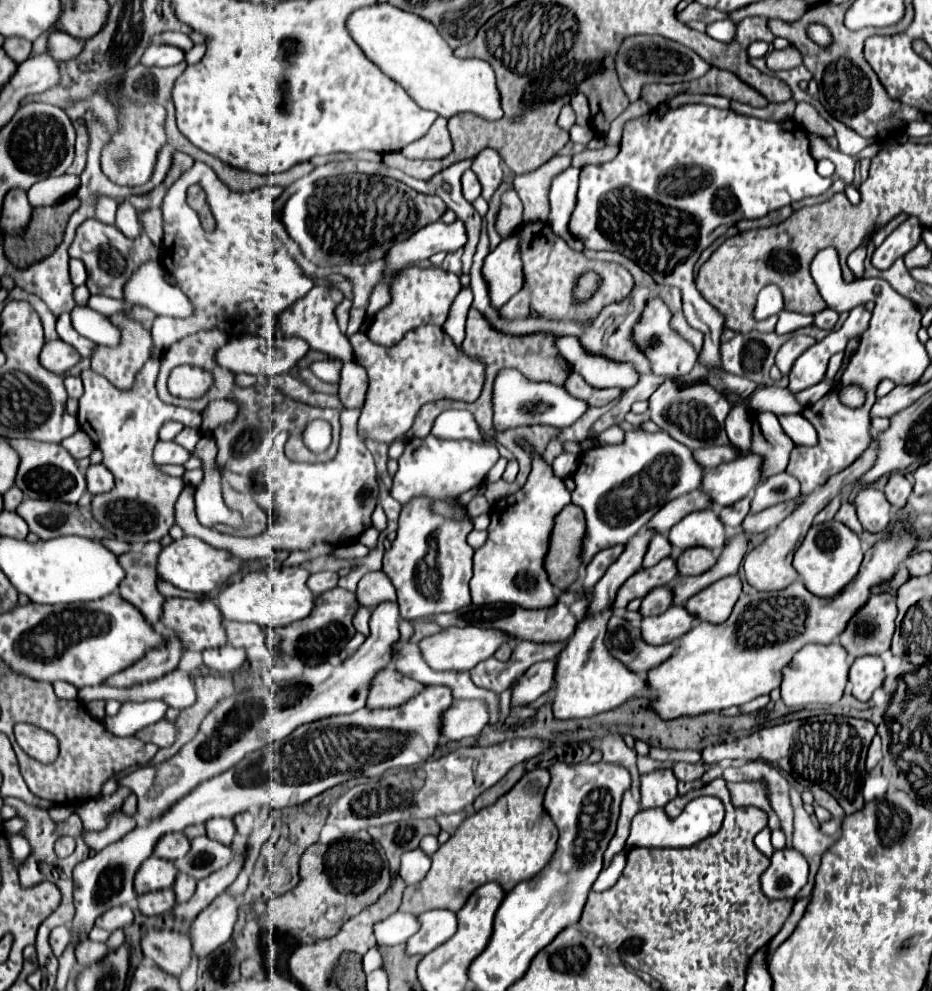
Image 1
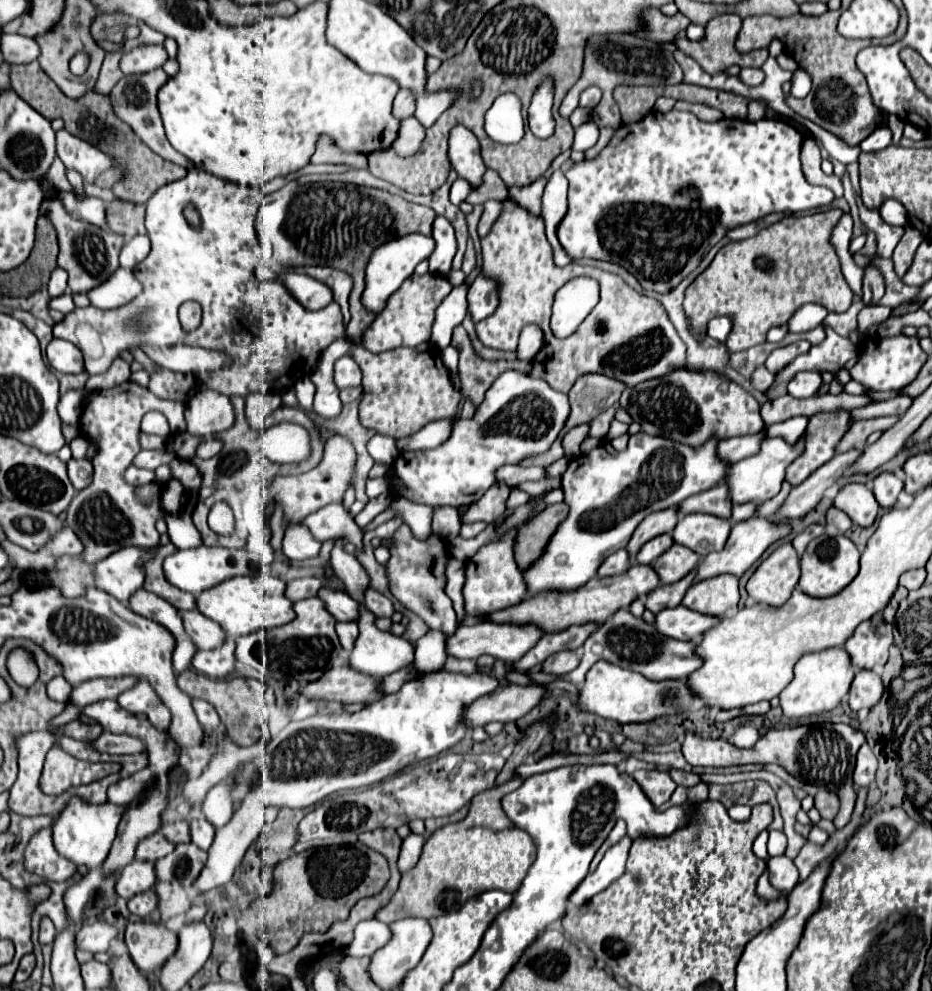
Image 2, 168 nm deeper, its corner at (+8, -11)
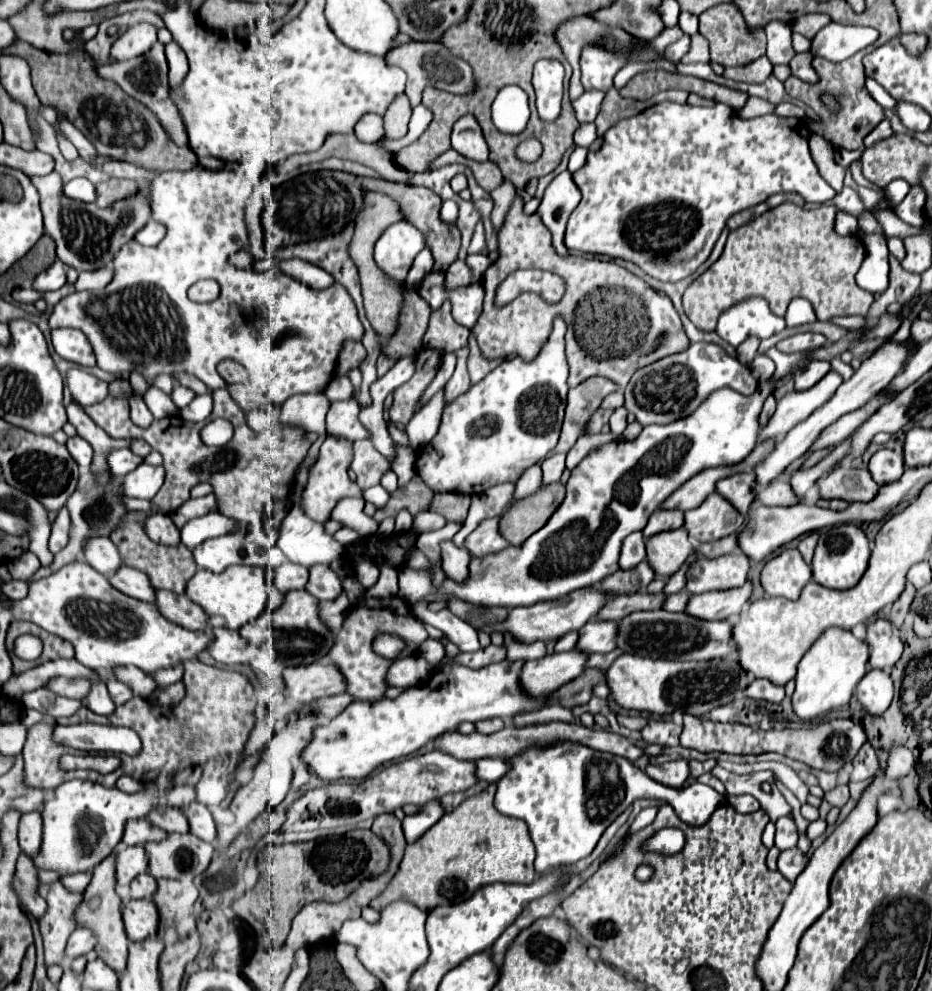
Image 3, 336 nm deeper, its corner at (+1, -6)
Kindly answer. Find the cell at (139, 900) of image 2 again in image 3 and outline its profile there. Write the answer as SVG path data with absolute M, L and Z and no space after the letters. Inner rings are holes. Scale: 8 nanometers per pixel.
M140 874L138 878L134 878L134 882L130 884L132 890L132 898L134 900L144 900L144 898L152 898L156 892L156 880L150 874Z

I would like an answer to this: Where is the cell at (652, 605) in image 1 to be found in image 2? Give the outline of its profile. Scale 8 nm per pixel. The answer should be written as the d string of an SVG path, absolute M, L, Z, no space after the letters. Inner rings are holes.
M693 569L689 575L685 575L683 579L679 579L677 583L671 583L671 585L659 585L657 589L653 589L647 599L645 599L645 607L651 609L653 613L659 613L667 607L675 607L681 603L685 591L691 587L691 583L695 581L697 577L697 569Z

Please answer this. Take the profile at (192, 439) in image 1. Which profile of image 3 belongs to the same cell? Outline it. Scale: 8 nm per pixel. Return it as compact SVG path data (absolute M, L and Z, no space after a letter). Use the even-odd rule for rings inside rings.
M132 394L130 396L130 418L136 426L140 428L148 428L152 422L154 422L154 416L150 414L150 410L144 406L144 400L142 396L138 394Z

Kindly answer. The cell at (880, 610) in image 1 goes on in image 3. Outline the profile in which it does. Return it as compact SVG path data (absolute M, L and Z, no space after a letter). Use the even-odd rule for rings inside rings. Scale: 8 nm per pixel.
M874 618L866 624L866 644L870 646L872 668L892 668L902 654L902 642L896 636L890 620Z

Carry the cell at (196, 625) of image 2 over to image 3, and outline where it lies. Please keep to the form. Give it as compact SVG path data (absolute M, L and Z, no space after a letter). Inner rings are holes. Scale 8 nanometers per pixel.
M156 590L156 606L162 612L164 618L170 622L184 626L194 632L206 632L208 628L208 616L202 608L198 608L194 602L190 602L186 596L168 592L168 590Z

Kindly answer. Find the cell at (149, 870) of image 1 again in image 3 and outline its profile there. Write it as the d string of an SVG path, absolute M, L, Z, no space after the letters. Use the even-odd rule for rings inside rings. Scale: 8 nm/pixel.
M128 846L118 850L116 856L116 882L120 886L128 886L138 874L148 870L144 846Z

